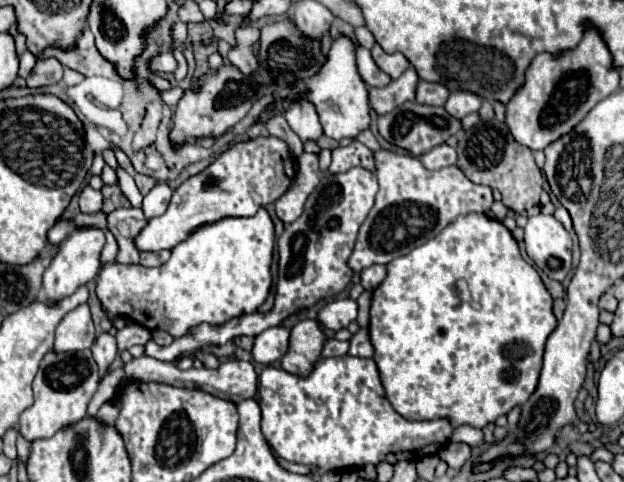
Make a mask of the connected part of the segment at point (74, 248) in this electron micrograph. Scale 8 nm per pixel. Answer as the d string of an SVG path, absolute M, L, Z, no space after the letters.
M71 226L67 238L61 242L57 254L53 256L49 268L43 274L43 294L47 296L47 300L61 300L63 296L71 296L71 292L75 292L75 288L93 280L101 270L99 254L101 254L103 246L105 246L103 230Z

